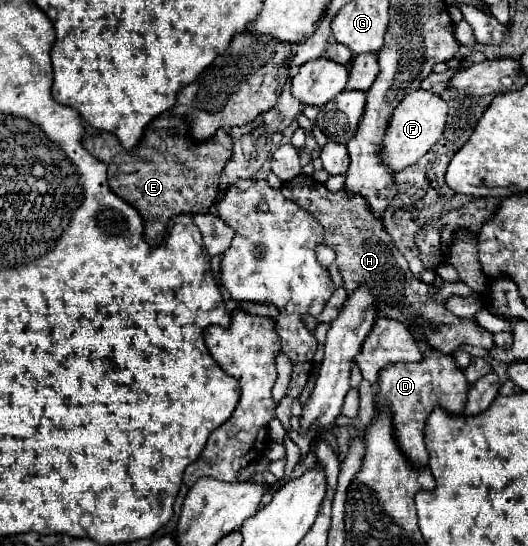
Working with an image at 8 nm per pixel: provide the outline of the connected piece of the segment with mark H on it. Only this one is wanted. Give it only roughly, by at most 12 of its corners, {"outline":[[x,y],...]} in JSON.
{"outline":[[310,175],[280,191],[314,215],[348,295],[368,287],[378,315],[420,327],[442,353],[494,347],[448,297],[408,269],[364,197]]}

